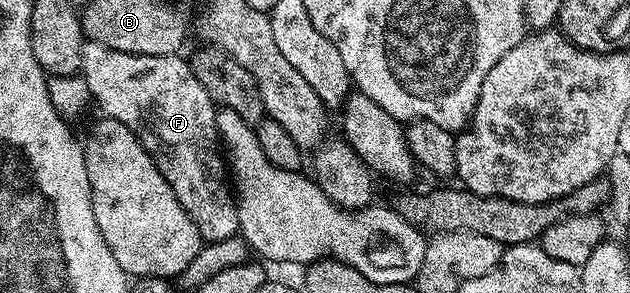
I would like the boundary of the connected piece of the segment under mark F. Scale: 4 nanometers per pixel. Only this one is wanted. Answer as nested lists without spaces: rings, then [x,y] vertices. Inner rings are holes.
[[[87,41],[82,57],[80,74],[86,78],[90,97],[102,109],[107,118],[120,120],[140,140],[140,144],[152,156],[156,168],[168,180],[176,200],[192,216],[196,228],[206,242],[228,240],[239,233],[238,203],[228,181],[228,166],[220,149],[216,128],[216,103],[210,98],[204,85],[193,74],[189,61],[181,53],[168,56],[144,56],[109,50],[98,42]]]

